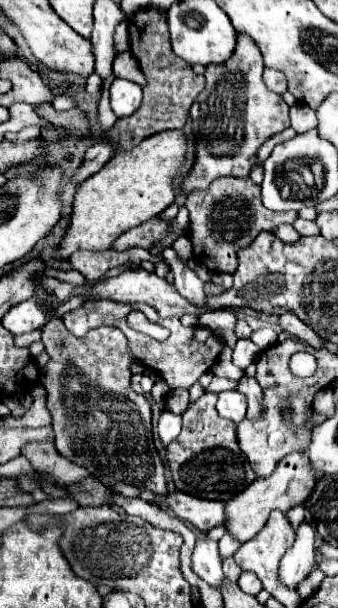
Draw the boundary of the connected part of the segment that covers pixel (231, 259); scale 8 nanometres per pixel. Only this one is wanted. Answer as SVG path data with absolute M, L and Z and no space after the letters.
M219 177L209 189L189 193L185 207L189 209L189 239L193 243L193 255L213 273L235 273L239 249L251 245L261 231L273 231L275 227L283 223L291 225L297 219L295 211L275 213L265 209L259 185L251 179L237 177Z

